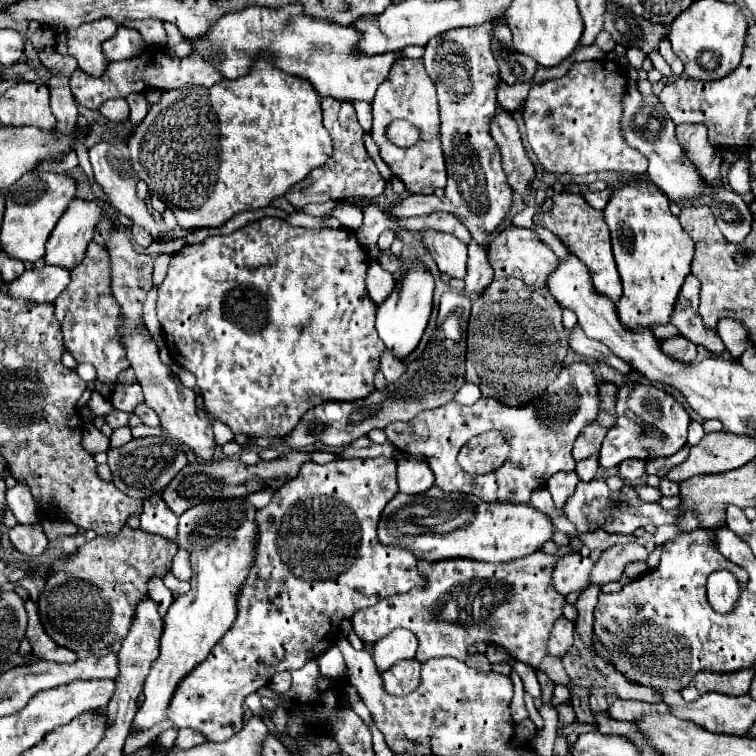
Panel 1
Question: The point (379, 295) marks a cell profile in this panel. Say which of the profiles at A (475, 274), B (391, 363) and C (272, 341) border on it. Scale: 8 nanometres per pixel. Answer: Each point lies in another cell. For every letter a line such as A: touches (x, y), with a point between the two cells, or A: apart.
A: apart
B: apart
C: touches (366, 287)

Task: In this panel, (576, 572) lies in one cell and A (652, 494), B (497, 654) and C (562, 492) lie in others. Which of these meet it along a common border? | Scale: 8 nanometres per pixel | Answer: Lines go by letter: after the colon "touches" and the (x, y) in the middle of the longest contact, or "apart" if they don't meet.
A: apart
B: apart
C: apart

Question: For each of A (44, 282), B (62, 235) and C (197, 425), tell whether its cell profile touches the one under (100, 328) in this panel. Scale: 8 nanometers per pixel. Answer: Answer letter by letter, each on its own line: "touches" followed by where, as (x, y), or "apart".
A: touches (64, 287)
B: touches (84, 256)
C: touches (118, 307)

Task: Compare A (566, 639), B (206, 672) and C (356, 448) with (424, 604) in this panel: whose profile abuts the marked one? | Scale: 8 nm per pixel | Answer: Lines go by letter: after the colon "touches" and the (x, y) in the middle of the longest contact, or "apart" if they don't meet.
A: touches (549, 635)
B: touches (398, 593)
C: apart

